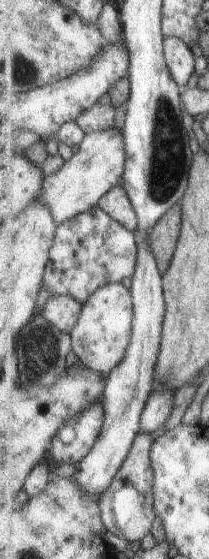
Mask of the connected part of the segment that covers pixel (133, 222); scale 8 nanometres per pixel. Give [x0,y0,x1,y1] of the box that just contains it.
[101,185,139,231]

